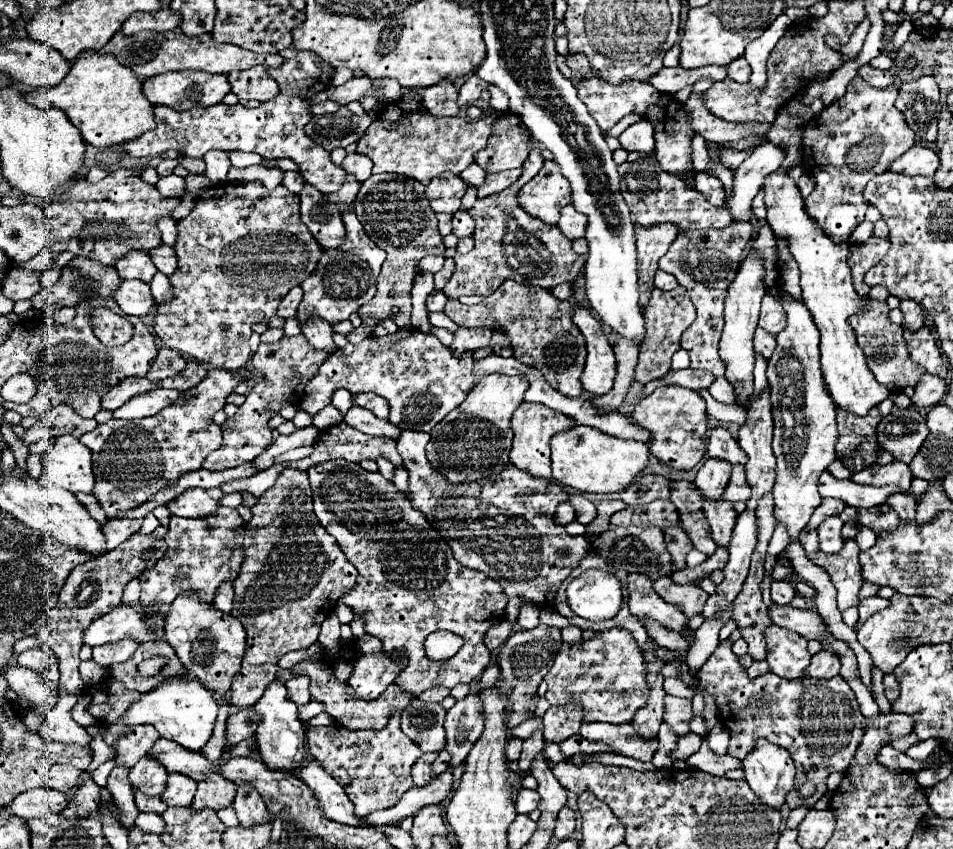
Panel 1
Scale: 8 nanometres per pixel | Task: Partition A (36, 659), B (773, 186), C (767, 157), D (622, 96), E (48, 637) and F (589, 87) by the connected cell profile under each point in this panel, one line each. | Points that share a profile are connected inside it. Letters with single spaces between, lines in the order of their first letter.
A
B
C
D F
E

